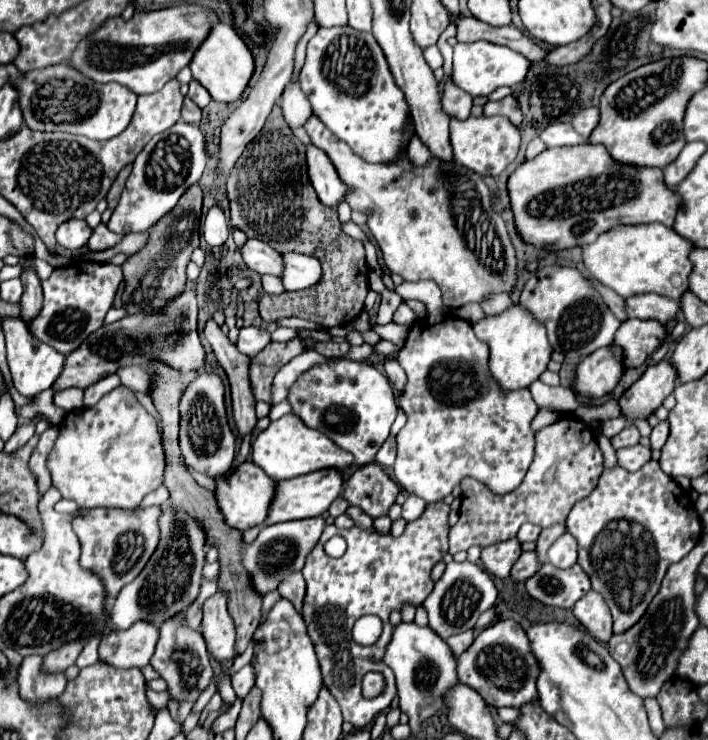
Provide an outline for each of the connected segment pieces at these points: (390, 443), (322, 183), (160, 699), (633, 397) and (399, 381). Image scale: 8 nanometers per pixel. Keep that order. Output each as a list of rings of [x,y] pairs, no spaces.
[[[389,436],[385,440],[385,444],[379,448],[379,452],[375,456],[375,462],[379,462],[385,468],[391,468],[393,462],[395,462],[395,454],[397,454],[397,442],[395,442],[395,436]]]
[[[309,144],[305,154],[307,154],[309,180],[311,180],[317,196],[319,196],[319,200],[325,206],[337,208],[337,204],[343,200],[343,196],[345,196],[345,192],[349,188],[339,180],[335,166],[331,164],[329,156],[323,150],[319,150],[317,146]]]
[[[147,688],[147,698],[149,698],[149,702],[153,704],[153,708],[157,712],[167,708],[167,704],[169,704],[169,694],[165,694],[165,692],[153,692],[153,690]]]
[[[661,360],[659,364],[647,366],[643,376],[623,392],[619,406],[629,420],[647,418],[673,392],[675,384],[677,372],[671,360]]]
[[[385,362],[385,372],[387,372],[387,378],[389,378],[389,382],[393,384],[393,388],[395,388],[397,392],[403,392],[405,380],[407,380],[403,368],[401,368],[397,362]]]

